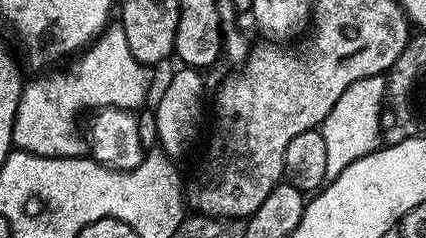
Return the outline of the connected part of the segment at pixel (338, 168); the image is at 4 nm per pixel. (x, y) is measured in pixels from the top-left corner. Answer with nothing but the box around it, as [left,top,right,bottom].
[320,74,386,179]

